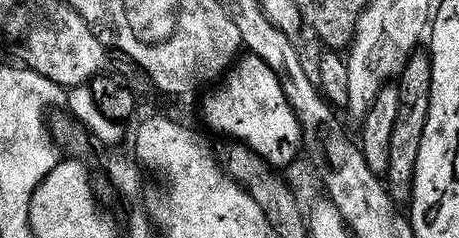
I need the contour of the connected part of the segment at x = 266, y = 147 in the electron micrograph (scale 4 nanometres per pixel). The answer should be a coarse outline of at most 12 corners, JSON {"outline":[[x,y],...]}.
{"outline":[[241,55],[202,100],[212,131],[271,166],[298,119],[263,59]]}

